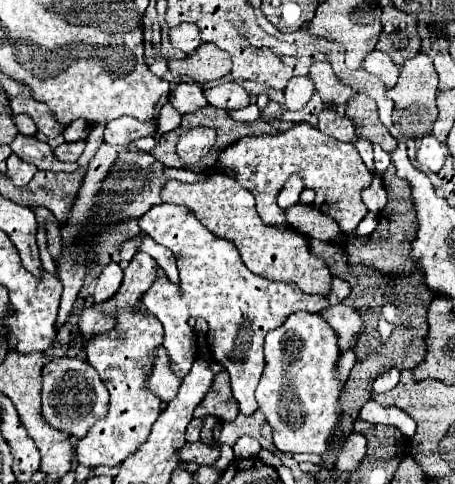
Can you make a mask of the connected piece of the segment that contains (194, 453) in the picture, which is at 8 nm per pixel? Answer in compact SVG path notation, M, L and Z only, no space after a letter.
M186 442L186 446L180 448L180 454L176 454L180 458L180 462L196 462L196 464L212 464L218 456L220 450L218 446L206 446L202 442Z

